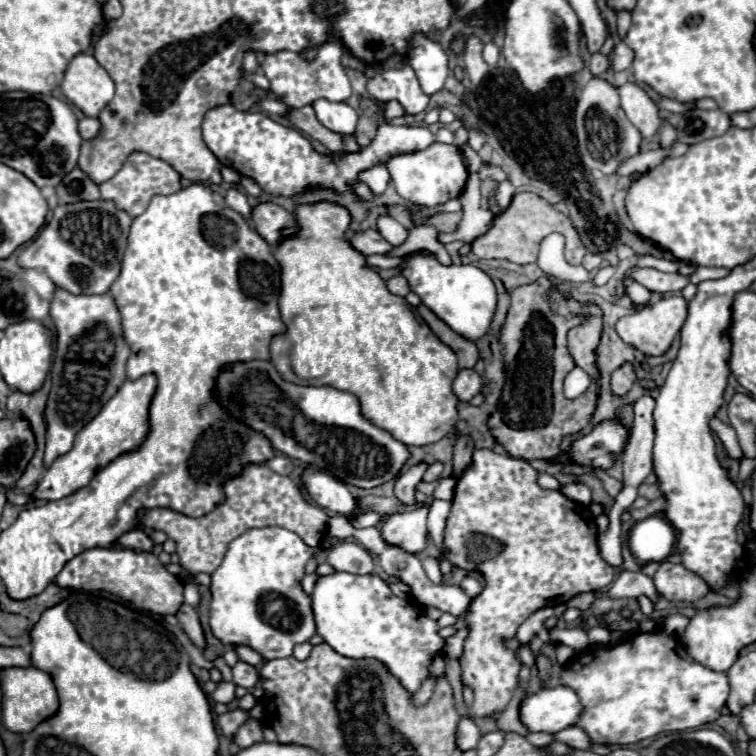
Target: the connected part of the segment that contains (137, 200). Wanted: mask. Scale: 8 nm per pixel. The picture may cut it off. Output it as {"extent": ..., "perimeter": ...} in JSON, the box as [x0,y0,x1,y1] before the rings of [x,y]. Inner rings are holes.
{"extent":[100,152,182,218],"perimeter":[[[132,152],[128,156],[128,160],[122,164],[122,168],[116,172],[116,176],[112,176],[104,184],[100,184],[100,194],[104,200],[114,200],[114,204],[120,210],[124,210],[132,218],[136,218],[146,210],[152,196],[178,192],[182,188],[180,180],[182,180],[182,176],[168,162],[148,156],[146,152]]]}

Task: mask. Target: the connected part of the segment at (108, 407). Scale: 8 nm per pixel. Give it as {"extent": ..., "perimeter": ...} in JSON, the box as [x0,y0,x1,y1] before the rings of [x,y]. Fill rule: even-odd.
{"extent":[32,374,156,500],"perimeter":[[[146,374],[134,382],[126,380],[122,384],[122,388],[116,392],[116,396],[104,404],[104,408],[98,412],[98,416],[94,420],[90,420],[76,434],[74,448],[68,454],[60,456],[46,470],[44,478],[40,480],[40,484],[32,496],[36,500],[60,500],[64,496],[70,496],[70,494],[78,492],[80,488],[88,486],[92,476],[98,470],[102,470],[104,466],[108,466],[116,456],[136,450],[148,432],[148,404],[152,400],[154,390],[156,390],[156,378],[152,374]]]}

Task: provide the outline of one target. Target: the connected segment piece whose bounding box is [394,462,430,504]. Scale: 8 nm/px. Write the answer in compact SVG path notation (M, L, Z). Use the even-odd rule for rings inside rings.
M418 462L414 466L410 466L406 472L402 472L398 478L396 478L396 486L394 486L394 494L400 502L404 504L412 504L414 502L414 492L416 492L416 486L418 482L422 482L422 476L426 472L430 464L426 462Z

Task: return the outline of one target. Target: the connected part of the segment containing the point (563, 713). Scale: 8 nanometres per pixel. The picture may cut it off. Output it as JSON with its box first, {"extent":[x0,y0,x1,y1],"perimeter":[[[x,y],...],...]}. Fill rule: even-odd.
{"extent":[520,686,584,734],"perimeter":[[[558,686],[558,688],[542,688],[536,694],[528,694],[520,706],[520,720],[524,722],[524,726],[530,732],[550,732],[550,734],[558,734],[560,730],[566,730],[570,726],[576,726],[576,720],[580,720],[580,712],[584,708],[580,708],[580,698],[576,696],[576,692],[572,692],[566,686]]]}

